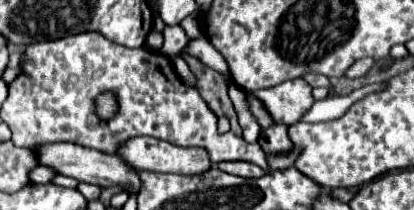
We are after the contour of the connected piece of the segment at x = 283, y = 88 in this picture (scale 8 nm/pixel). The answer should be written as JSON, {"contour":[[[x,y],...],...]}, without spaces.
{"contour":[[[303,78],[287,80],[279,86],[247,94],[253,94],[263,102],[265,110],[271,114],[275,124],[285,124],[285,126],[297,124],[315,102],[315,98],[311,96],[311,86]]]}

